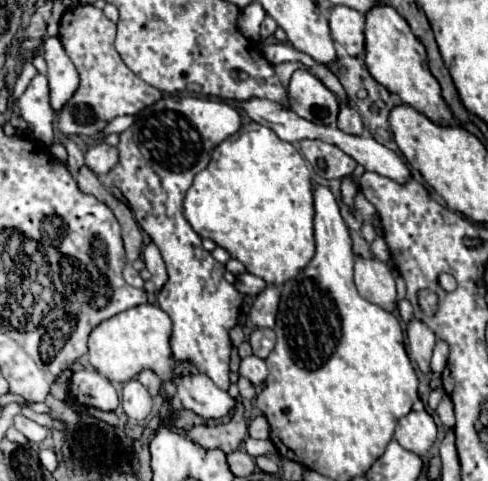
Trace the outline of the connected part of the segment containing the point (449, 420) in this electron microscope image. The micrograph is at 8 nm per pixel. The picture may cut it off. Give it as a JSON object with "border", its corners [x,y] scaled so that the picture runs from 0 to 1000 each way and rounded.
{"border":[[[910,819],[910,827],[906,827],[906,836],[902,836],[893,857],[898,857],[898,865],[902,865],[902,873],[906,873],[906,881],[914,890],[930,886],[930,844],[926,844],[926,832],[914,819]]]}

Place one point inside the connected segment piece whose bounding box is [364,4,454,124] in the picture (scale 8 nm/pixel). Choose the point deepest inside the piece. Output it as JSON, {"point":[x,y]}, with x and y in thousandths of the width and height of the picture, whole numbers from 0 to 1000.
{"point":[807,116]}

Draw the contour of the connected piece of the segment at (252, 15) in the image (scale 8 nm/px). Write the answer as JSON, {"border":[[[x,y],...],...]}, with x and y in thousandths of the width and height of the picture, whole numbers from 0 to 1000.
{"border":[[[529,4],[508,8],[504,17],[496,17],[496,25],[488,33],[488,58],[492,58],[492,67],[508,83],[533,87],[533,50],[537,50],[541,33],[545,33],[545,25],[541,25],[541,17]]]}

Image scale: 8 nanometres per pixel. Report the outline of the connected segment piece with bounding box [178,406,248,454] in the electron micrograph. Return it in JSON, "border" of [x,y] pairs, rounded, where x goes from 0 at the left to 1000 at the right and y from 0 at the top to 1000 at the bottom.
{"border":[[[484,844],[484,857],[475,865],[471,877],[463,881],[447,881],[447,886],[398,886],[393,894],[365,894],[385,902],[398,919],[406,919],[418,931],[455,931],[463,944],[480,940],[492,919],[500,915],[500,906],[508,902],[504,877],[500,877],[500,848]]]}

